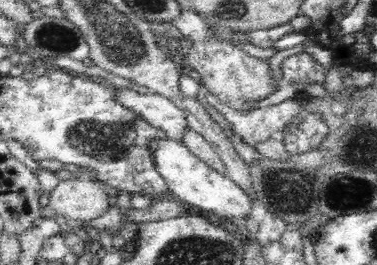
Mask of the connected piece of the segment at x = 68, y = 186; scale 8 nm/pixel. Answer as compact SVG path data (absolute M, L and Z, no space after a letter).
M75 176L58 182L49 194L48 204L65 218L89 221L108 211L107 198L110 193L107 185L101 181Z

